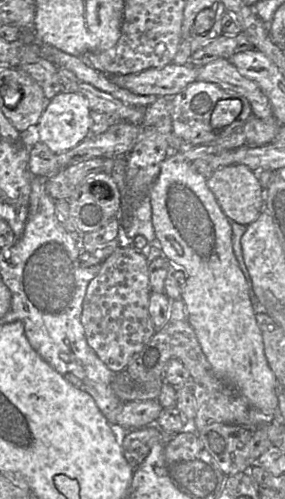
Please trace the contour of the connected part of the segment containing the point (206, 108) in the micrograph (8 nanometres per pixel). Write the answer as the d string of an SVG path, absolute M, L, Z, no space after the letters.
M202 80L190 83L185 89L172 97L173 134L192 145L207 144L221 138L221 132L216 131L211 126L210 118L216 103L227 98L238 98L242 101L242 111L237 118L238 120L247 121L253 114L247 98L238 92L226 90L215 83Z

